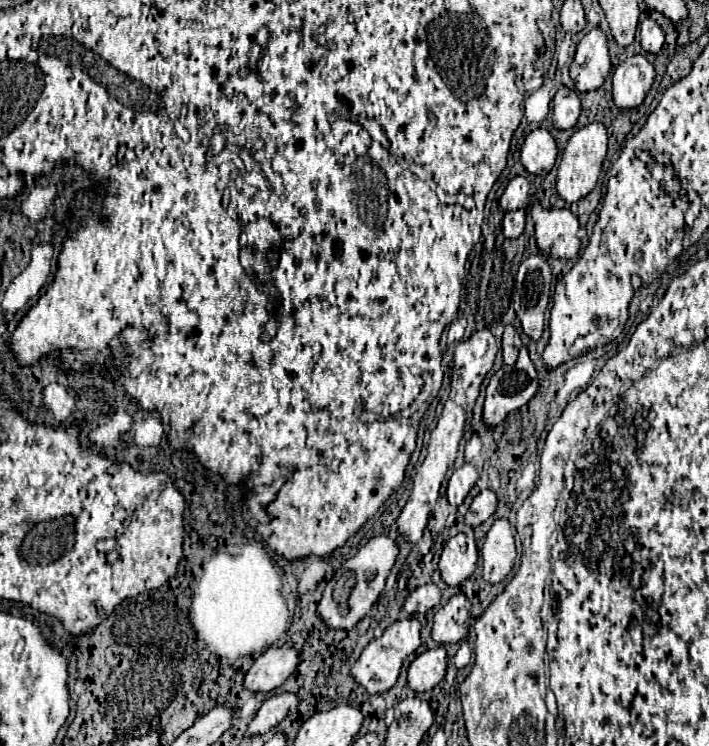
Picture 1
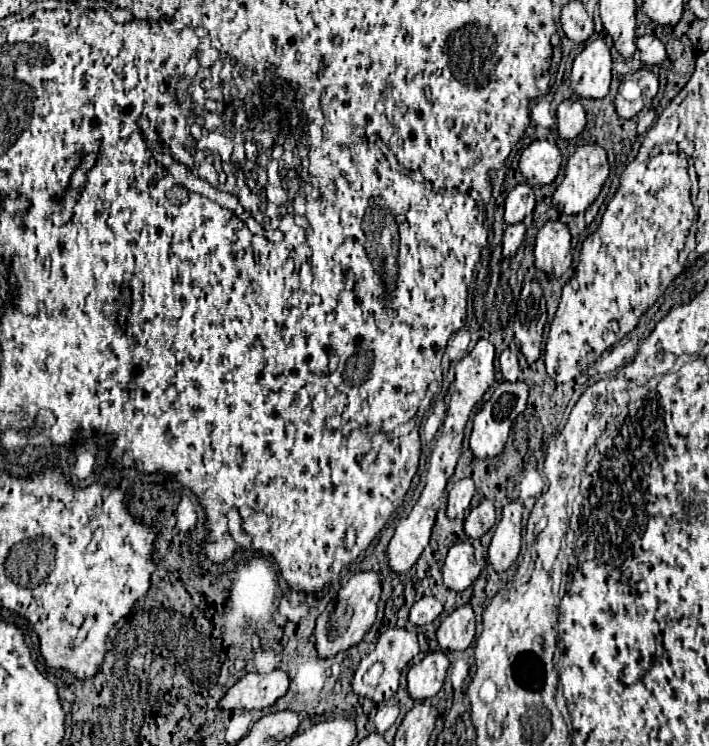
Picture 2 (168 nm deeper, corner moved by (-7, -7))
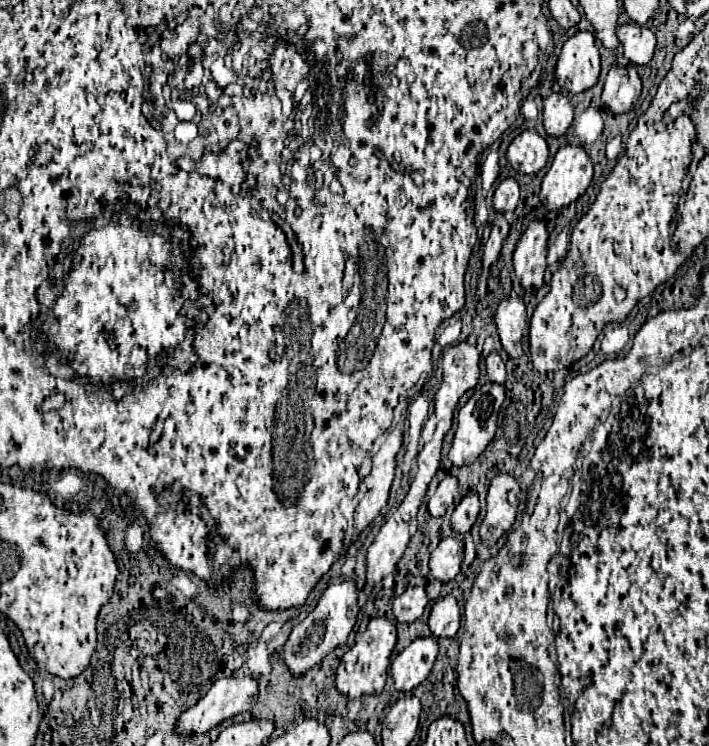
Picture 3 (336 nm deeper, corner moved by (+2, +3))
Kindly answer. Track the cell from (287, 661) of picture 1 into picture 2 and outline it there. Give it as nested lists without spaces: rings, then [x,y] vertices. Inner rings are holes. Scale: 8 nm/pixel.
[[[272,670],[268,674],[250,672],[242,680],[238,680],[226,696],[220,700],[220,708],[246,708],[246,710],[262,710],[270,708],[278,698],[282,698],[288,690],[290,678],[284,670]]]

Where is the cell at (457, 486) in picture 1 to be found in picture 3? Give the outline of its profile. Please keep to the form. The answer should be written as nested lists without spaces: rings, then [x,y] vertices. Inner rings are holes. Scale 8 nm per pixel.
[[[445,476],[445,478],[439,482],[435,494],[429,498],[429,504],[427,504],[427,506],[429,506],[429,514],[431,514],[433,518],[443,516],[443,514],[447,512],[447,508],[453,504],[455,494],[457,494],[457,478]]]

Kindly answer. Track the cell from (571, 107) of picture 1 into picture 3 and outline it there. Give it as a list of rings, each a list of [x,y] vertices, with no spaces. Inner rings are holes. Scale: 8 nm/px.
[[[551,94],[543,102],[543,126],[549,136],[563,136],[573,122],[573,106],[563,94]]]

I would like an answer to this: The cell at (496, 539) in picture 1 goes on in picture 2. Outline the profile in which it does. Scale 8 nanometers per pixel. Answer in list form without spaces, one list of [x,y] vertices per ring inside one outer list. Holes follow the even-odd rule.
[[[510,502],[502,510],[502,520],[496,526],[496,532],[488,548],[488,562],[498,574],[506,572],[516,562],[522,542],[520,532],[522,532],[522,504]]]

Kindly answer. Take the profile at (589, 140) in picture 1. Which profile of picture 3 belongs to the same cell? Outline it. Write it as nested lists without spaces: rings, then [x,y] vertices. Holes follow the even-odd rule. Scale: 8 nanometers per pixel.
[[[561,146],[541,182],[539,200],[545,210],[561,210],[575,202],[591,184],[593,164],[581,146]]]

